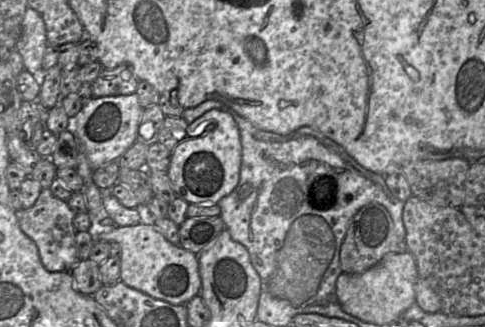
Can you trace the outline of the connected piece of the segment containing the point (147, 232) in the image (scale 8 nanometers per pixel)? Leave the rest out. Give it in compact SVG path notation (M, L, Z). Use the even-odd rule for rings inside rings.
M153 225L113 227L98 235L95 243L98 241L115 241L120 245L120 281L127 286L174 305L186 304L200 294L198 255L172 244Z

